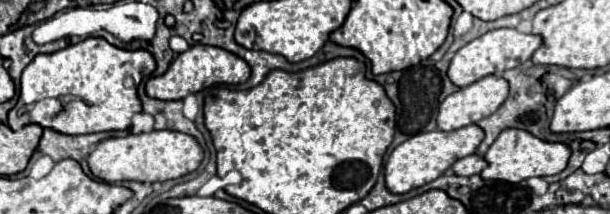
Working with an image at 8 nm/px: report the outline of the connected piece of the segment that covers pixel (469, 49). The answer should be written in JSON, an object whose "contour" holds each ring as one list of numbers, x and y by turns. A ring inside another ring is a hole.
{"contour":[[501,28,501,30,491,30,479,38,475,38,473,42,465,44,461,50,457,50,457,54,453,56,451,64,449,64,449,80,459,86,459,88,465,88,485,76,491,76,491,74,503,74,505,70,509,68,515,68,519,66,521,62,527,62,533,52,541,46,541,36,533,36,533,34,523,34,515,28]]}

